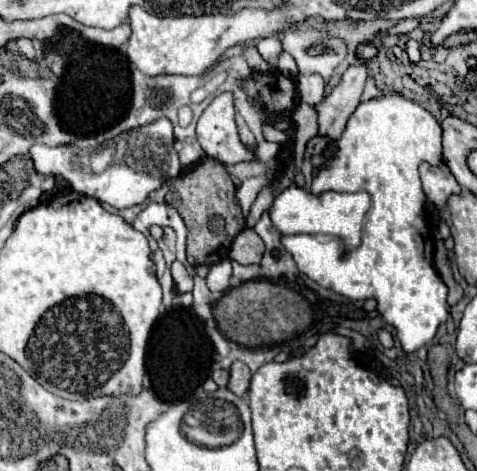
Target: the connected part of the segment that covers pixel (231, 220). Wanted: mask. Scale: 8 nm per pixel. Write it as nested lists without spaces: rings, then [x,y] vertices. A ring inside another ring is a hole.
[[[204,159],[194,169],[182,173],[180,177],[170,181],[170,191],[166,193],[166,203],[178,209],[186,227],[188,227],[188,263],[192,267],[198,265],[214,265],[228,257],[232,239],[244,229],[244,215],[240,203],[234,195],[236,187],[226,171],[226,167],[216,159]],[[212,215],[222,215],[226,219],[224,237],[208,237],[208,219]]]

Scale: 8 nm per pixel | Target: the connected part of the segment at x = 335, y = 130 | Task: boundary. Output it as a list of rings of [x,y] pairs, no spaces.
[[[358,61],[356,65],[348,67],[340,85],[336,85],[332,93],[320,105],[316,105],[320,135],[328,137],[330,151],[334,151],[334,143],[344,133],[350,115],[356,111],[360,103],[360,95],[362,95],[366,77],[368,77],[366,63]]]

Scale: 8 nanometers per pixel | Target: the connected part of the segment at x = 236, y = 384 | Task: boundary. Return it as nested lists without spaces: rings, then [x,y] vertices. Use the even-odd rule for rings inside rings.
[[[234,361],[230,367],[228,389],[238,397],[244,397],[250,389],[250,379],[252,379],[252,371],[248,369],[248,365],[244,361]]]

